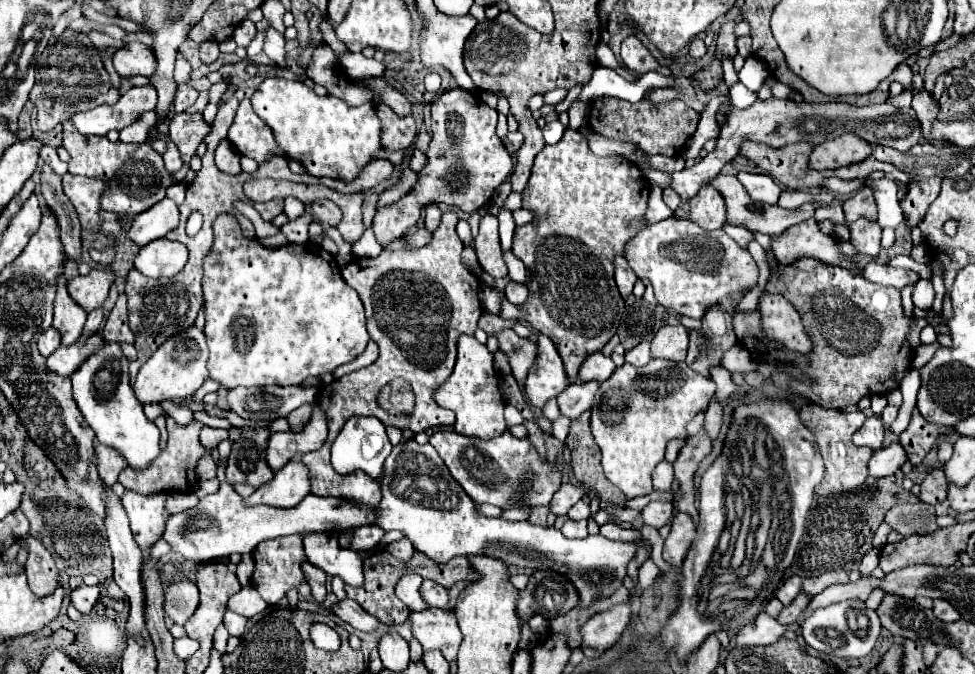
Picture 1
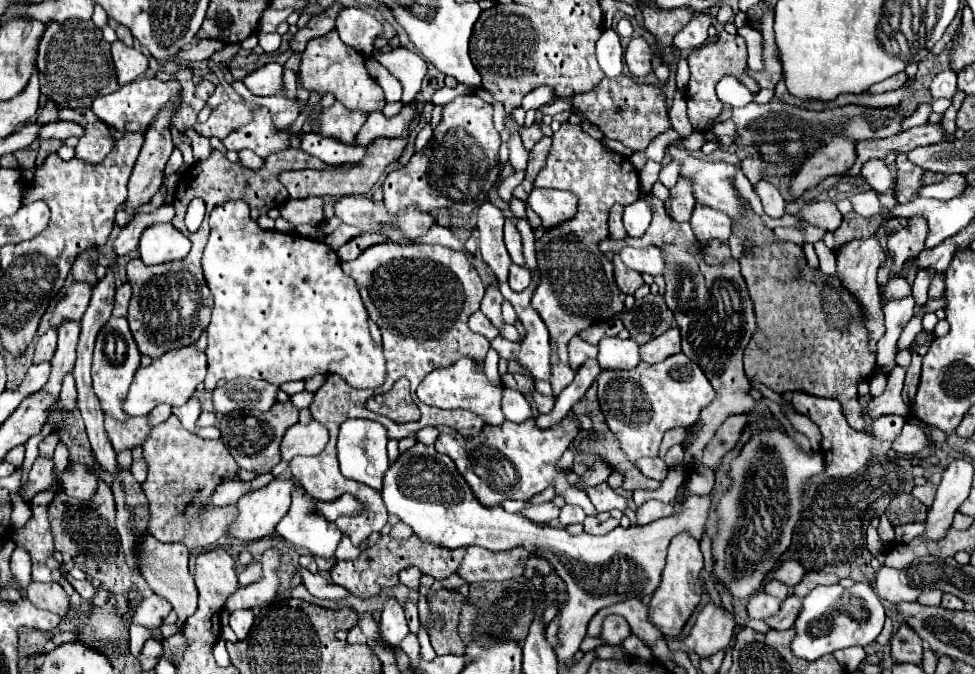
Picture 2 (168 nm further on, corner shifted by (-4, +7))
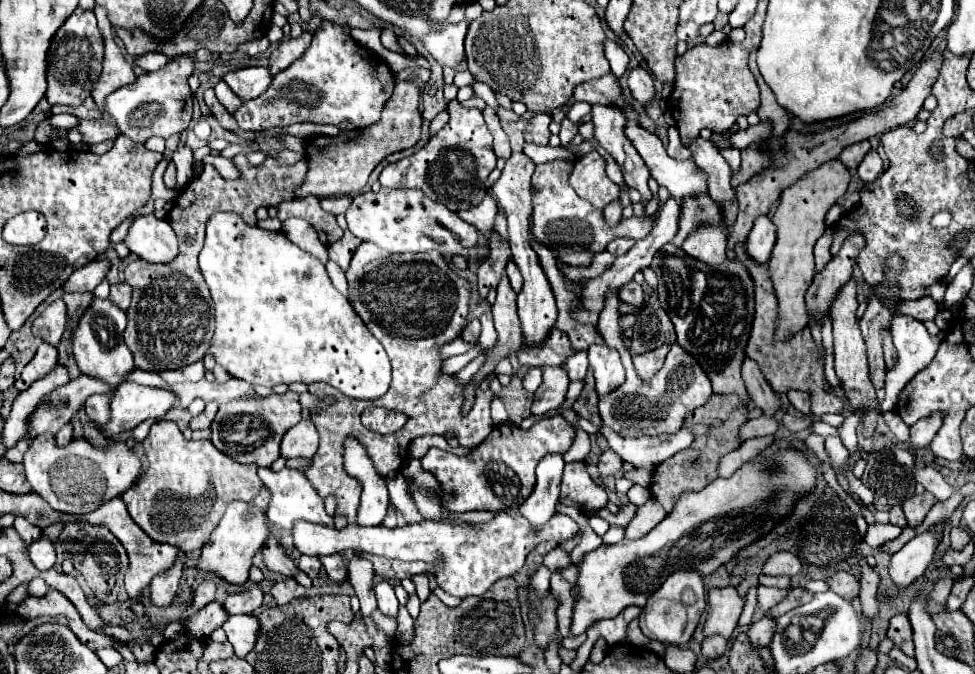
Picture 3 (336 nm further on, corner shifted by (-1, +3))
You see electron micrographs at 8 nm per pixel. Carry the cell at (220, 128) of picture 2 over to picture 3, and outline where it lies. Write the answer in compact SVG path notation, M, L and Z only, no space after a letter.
M321 22L321 26L315 30L315 38L313 38L311 46L305 50L305 54L299 60L295 60L287 70L279 72L273 78L273 82L265 94L261 94L255 100L243 102L233 112L233 118L239 126L239 130L243 130L243 132L259 132L263 128L275 128L275 126L283 128L293 122L333 124L339 128L355 130L355 128L375 124L381 118L381 110L383 110L385 102L391 98L393 88L395 88L395 76L381 56L363 48L353 38L343 38L343 32L335 30L335 26L331 26L331 22Z

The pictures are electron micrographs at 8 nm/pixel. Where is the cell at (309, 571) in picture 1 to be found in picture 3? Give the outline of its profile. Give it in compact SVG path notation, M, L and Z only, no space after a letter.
M301 556L297 566L299 566L299 570L307 572L311 578L315 578L319 574L319 570L321 570L321 562L315 556Z

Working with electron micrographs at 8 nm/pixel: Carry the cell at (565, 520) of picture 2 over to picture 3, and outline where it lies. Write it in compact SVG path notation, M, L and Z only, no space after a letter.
M499 514L495 520L485 524L473 524L473 528L465 528L465 524L449 524L449 522L417 522L417 524L405 524L395 530L389 530L385 526L347 526L343 530L327 528L327 526L315 526L309 522L297 522L293 530L293 542L295 548L301 554L309 556L329 556L329 554L343 554L347 550L351 552L363 552L363 554L377 554L387 558L399 558L399 560L425 560L433 564L437 558L443 558L443 566L435 566L435 578L439 586L459 598L467 596L481 596L485 594L497 580L509 578L523 570L527 554L537 546L537 542L543 540L563 540L573 538L577 534L579 526L575 520L563 514L555 514L543 530L539 530L539 538L535 538L535 532L531 530L531 524L527 518L515 514Z

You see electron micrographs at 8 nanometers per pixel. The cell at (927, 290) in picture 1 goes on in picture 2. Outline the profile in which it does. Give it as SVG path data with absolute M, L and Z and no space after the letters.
M893 278L885 285L885 296L888 300L902 299L912 294L912 288L904 278Z

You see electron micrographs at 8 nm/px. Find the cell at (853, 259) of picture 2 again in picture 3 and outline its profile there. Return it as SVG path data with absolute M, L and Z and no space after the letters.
M849 280L835 296L833 304L831 304L831 318L833 318L833 338L835 338L835 344L833 344L833 350L835 350L835 372L837 376L841 378L843 382L843 388L847 392L847 398L853 406L853 410L861 408L863 404L867 404L867 418L863 420L865 428L863 428L863 436L871 436L873 430L875 430L875 424L877 424L877 398L875 398L875 386L871 382L871 374L869 374L869 362L867 362L867 346L865 346L865 340L863 340L863 334L861 334L861 328L859 328L859 320L857 320L857 308L859 308L859 302L857 302L857 282L855 280Z

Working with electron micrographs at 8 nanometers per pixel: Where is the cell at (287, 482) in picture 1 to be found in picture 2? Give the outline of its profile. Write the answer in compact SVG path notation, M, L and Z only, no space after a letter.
M272 480L264 488L244 494L236 504L238 516L228 526L226 536L240 542L252 542L272 534L290 508L292 488L292 480Z

